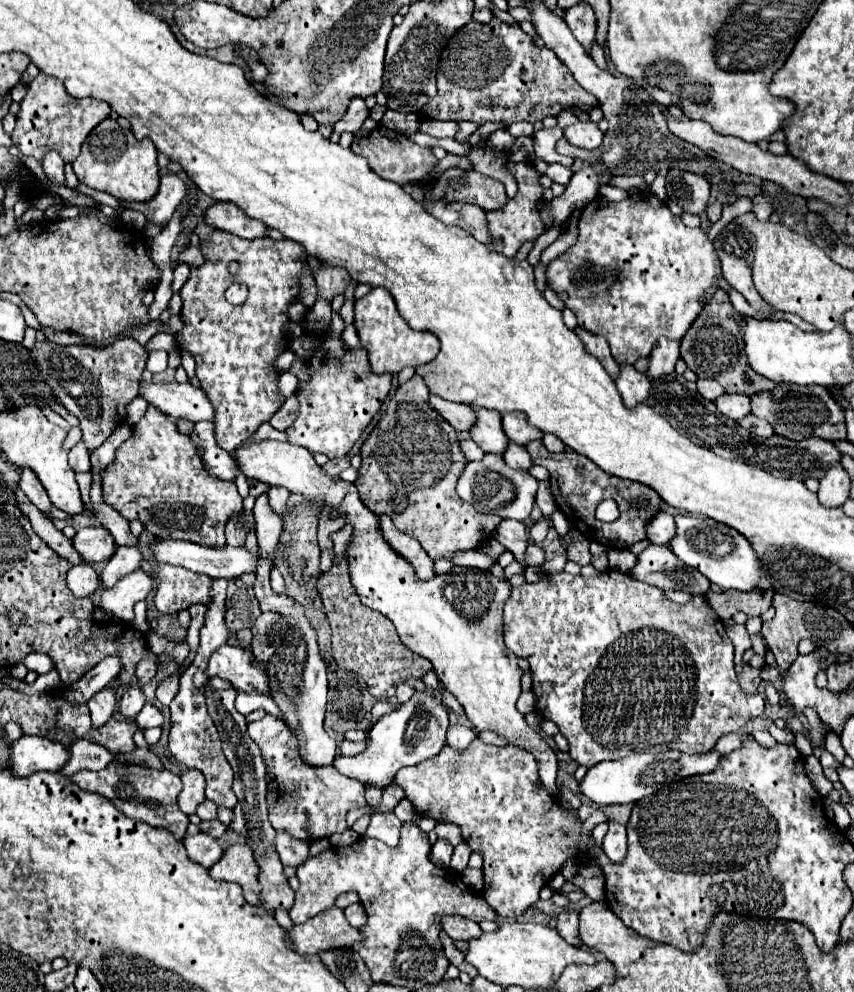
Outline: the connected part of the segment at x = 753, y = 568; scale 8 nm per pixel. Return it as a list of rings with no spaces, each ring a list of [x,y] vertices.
[[[675,516],[677,522],[677,534],[669,542],[673,554],[683,560],[687,566],[699,570],[703,576],[711,580],[711,584],[721,586],[723,590],[753,590],[761,582],[761,562],[747,542],[745,536],[741,536],[737,530],[715,522],[711,518],[697,518],[697,516]]]

